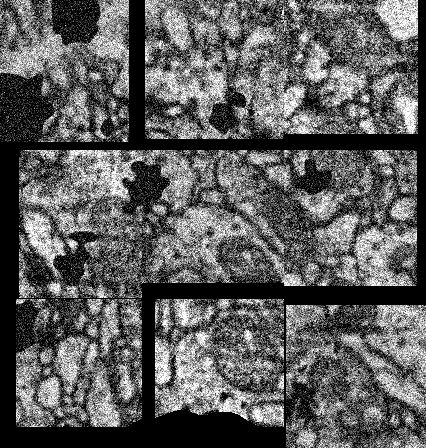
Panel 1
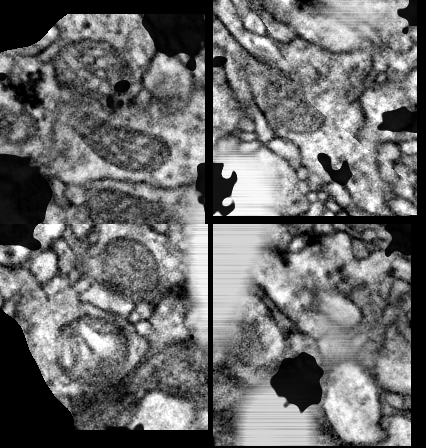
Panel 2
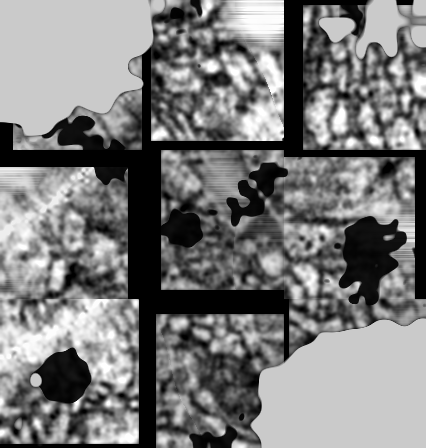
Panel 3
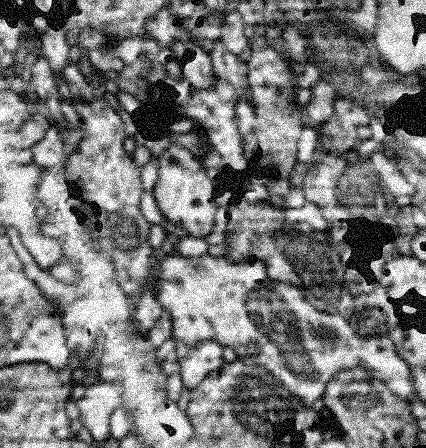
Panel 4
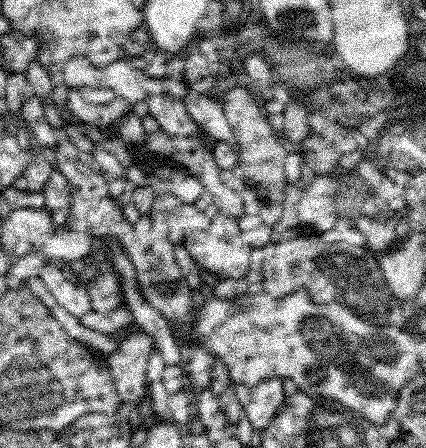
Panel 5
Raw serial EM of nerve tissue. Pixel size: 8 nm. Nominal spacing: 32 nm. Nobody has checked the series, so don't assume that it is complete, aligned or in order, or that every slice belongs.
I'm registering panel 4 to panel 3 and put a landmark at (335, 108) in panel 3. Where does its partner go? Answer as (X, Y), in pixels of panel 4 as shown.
(115, 404)

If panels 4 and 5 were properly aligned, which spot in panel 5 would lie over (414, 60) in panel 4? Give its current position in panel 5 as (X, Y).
(381, 62)

